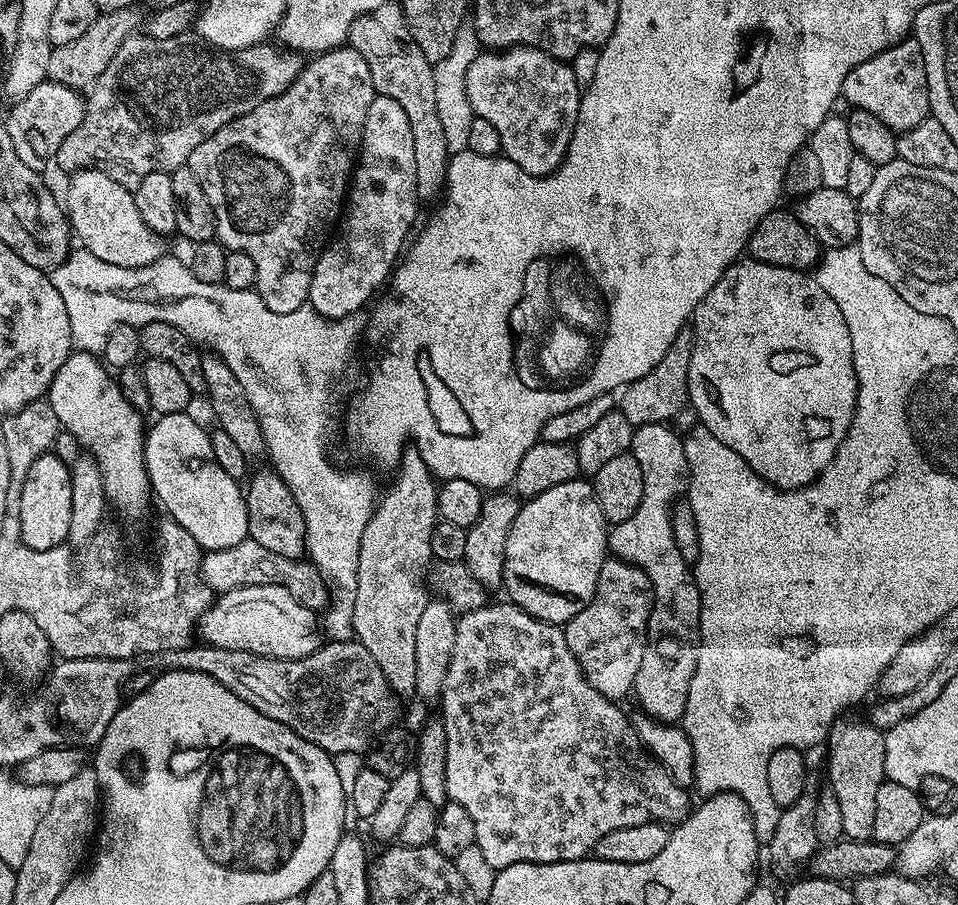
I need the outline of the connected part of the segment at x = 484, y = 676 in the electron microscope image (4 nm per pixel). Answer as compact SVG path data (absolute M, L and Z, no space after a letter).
M489 602L483 608L474 610L473 612L463 613L456 621L456 633L454 634L454 650L450 654L450 666L446 670L446 678L444 685L440 691L438 707L440 707L439 715L444 722L446 730L446 790L448 791L448 800L458 806L466 806L470 818L474 818L474 834L476 835L476 845L482 850L486 862L490 862L490 866L497 870L517 864L518 862L530 862L531 864L549 864L550 862L562 862L563 860L583 860L595 849L596 843L599 842L606 834L610 834L610 830L622 830L626 826L642 826L649 821L665 826L675 826L680 821L688 817L690 811L690 803L688 804L688 796L685 785L677 784L676 779L669 774L653 756L649 756L647 748L640 742L640 736L636 732L636 725L626 713L620 709L619 703L607 700L602 694L598 694L598 690L594 690L594 686L590 686L590 682L582 674L582 670L578 666L578 662L574 658L574 654L570 650L570 646L566 646L566 638L564 637L563 627L555 624L548 624L545 620L534 618L530 613L523 612L520 607L511 602L503 602L504 604L495 604Z

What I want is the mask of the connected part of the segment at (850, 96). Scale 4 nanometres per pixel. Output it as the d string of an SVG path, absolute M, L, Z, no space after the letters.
M905 38L882 50L882 54L866 58L866 62L854 66L854 70L846 74L842 96L845 101L849 100L852 108L866 110L874 114L874 118L886 122L892 132L899 134L914 130L918 122L929 119L932 110L922 46L918 46L915 38Z

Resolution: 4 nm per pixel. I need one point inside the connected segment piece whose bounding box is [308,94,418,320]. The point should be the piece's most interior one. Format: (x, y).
(382, 200)

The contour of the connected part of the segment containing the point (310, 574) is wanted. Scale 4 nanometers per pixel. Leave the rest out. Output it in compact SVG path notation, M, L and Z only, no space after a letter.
M250 538L226 550L204 552L198 571L200 579L216 594L246 586L282 586L282 590L290 590L290 594L294 594L294 598L307 608L320 610L329 603L329 585L311 562L304 558L299 560L282 558L282 554L274 554L271 550L265 550L263 546L258 546L258 542Z

